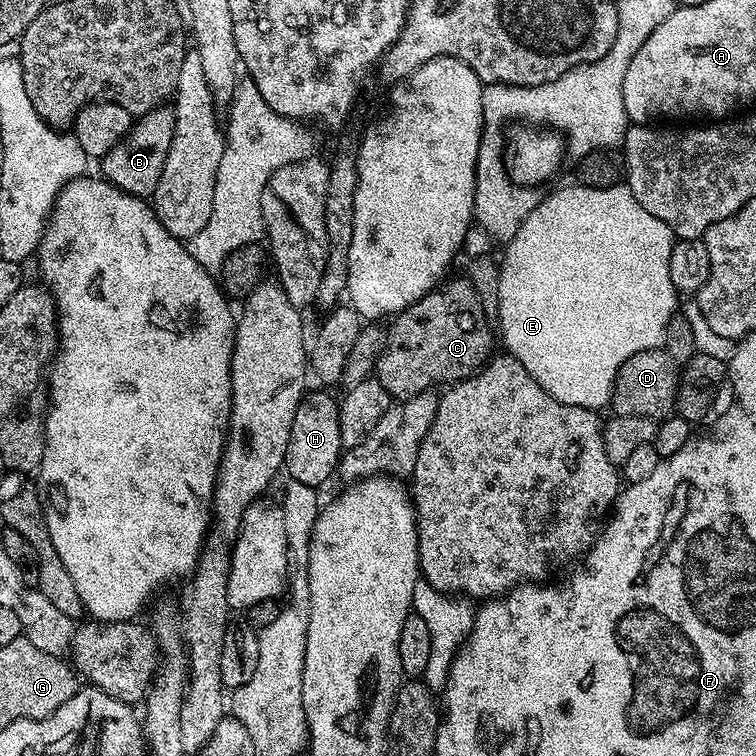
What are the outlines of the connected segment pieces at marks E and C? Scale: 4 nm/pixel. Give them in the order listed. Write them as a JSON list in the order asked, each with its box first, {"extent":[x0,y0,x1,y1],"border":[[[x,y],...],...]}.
[{"extent":[496,183,678,410],"border":[[[573,183],[572,188],[560,188],[557,192],[552,192],[549,196],[545,195],[540,201],[540,205],[534,210],[530,210],[530,214],[526,218],[526,222],[522,222],[522,226],[518,226],[518,234],[514,234],[514,238],[507,241],[504,252],[504,260],[499,261],[500,281],[498,282],[498,294],[496,295],[496,310],[498,313],[498,321],[500,320],[500,328],[498,324],[498,332],[504,335],[504,344],[507,355],[518,358],[518,362],[522,362],[522,366],[526,366],[526,370],[530,370],[530,374],[538,382],[538,386],[542,386],[554,398],[558,398],[558,402],[566,402],[570,406],[582,406],[593,410],[604,410],[612,403],[612,391],[616,385],[616,371],[622,367],[634,354],[638,354],[642,350],[654,350],[661,347],[665,342],[664,331],[668,328],[668,323],[672,320],[672,315],[676,312],[676,300],[678,301],[678,293],[674,282],[670,282],[670,250],[674,243],[674,237],[670,226],[666,226],[666,222],[662,222],[662,218],[654,218],[654,214],[646,214],[646,210],[642,210],[642,206],[638,206],[638,202],[634,198],[634,194],[623,183],[615,184],[609,188],[587,188],[581,184]]]},{"extent":[374,278,494,401],"border":[[[460,278],[460,280],[449,279],[446,283],[443,283],[439,290],[434,292],[428,292],[418,302],[414,302],[408,308],[404,308],[401,312],[396,313],[391,317],[390,323],[387,325],[384,334],[384,348],[380,352],[380,356],[376,359],[376,371],[374,373],[374,379],[379,382],[388,392],[388,395],[392,397],[393,401],[402,401],[410,398],[414,398],[415,395],[422,394],[429,390],[435,389],[436,383],[444,384],[443,386],[451,385],[453,382],[459,382],[464,380],[467,376],[473,376],[477,370],[484,367],[488,363],[490,357],[493,355],[494,349],[492,349],[492,332],[494,336],[494,328],[490,325],[489,317],[484,315],[484,307],[480,301],[480,295],[474,290],[474,286],[468,281],[467,278]]]}]

